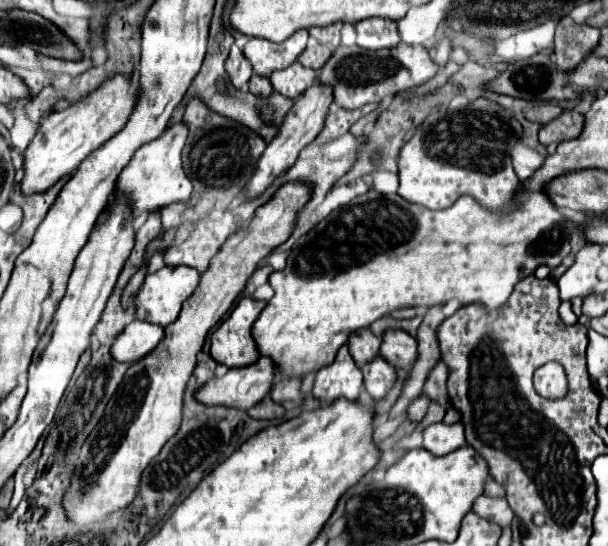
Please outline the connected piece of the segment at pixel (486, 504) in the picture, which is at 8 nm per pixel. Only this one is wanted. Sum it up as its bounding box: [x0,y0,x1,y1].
[473,494,513,526]

